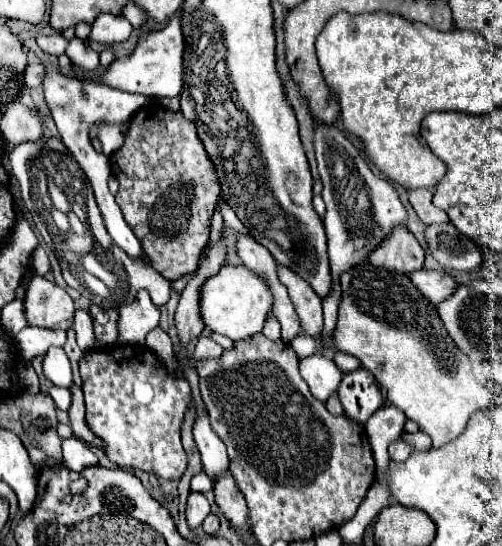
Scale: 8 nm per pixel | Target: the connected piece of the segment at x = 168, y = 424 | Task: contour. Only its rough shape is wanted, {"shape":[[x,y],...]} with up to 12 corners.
{"shape":[[147,348],[81,360],[89,428],[119,468],[179,480],[191,398]]}

